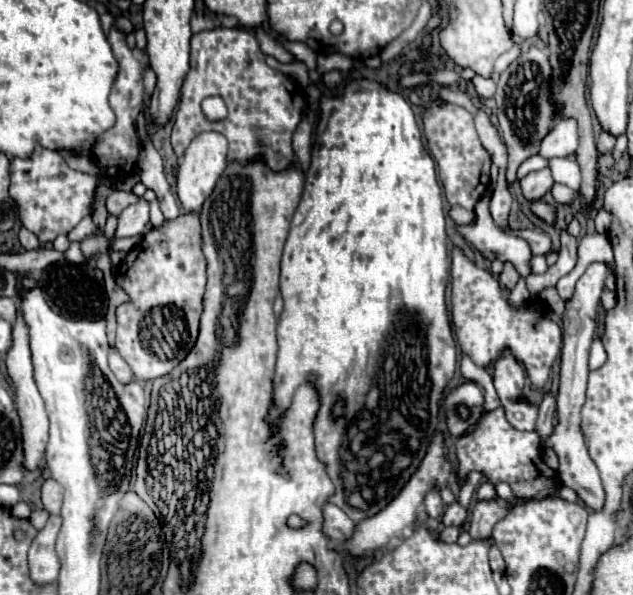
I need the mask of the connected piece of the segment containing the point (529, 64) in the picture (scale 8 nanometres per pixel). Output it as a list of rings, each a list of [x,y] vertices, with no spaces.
[[[528,47],[520,53],[520,57],[510,63],[510,67],[500,75],[496,87],[496,115],[498,127],[502,131],[504,143],[508,147],[508,167],[506,167],[506,181],[512,185],[516,181],[518,165],[538,153],[538,145],[544,135],[550,131],[556,107],[548,103],[548,79],[550,79],[550,63],[546,51],[538,47]]]

